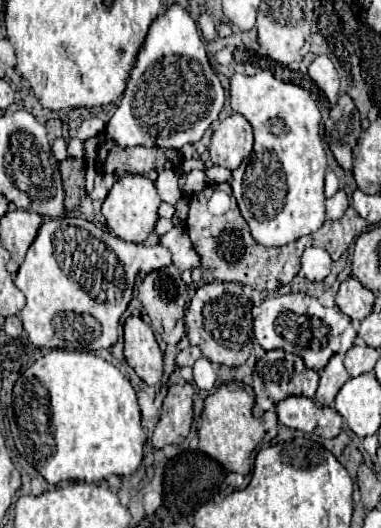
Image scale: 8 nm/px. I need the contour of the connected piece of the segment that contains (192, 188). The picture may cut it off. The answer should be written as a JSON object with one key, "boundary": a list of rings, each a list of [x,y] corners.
{"boundary":[[[191,171],[191,173],[187,175],[187,179],[185,179],[183,191],[185,191],[185,195],[197,195],[197,193],[201,193],[207,185],[209,185],[209,181],[207,181],[205,171]]]}

